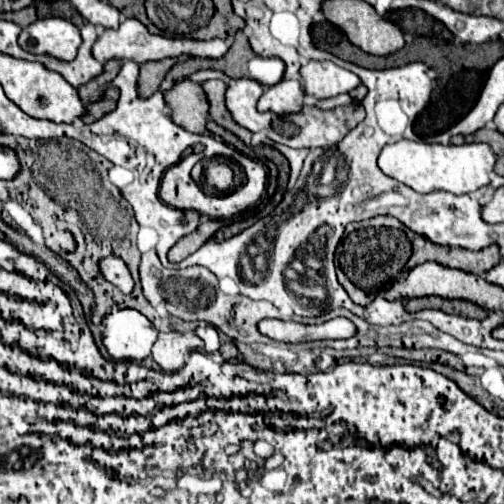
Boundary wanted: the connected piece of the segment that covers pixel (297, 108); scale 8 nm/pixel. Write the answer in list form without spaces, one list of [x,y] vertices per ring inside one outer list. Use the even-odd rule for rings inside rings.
[[[280,81],[266,89],[258,99],[258,111],[272,111],[278,115],[300,113],[304,109],[304,91],[300,81]]]

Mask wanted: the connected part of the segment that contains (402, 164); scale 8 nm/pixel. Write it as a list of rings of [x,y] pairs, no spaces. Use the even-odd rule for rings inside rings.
[[[400,139],[386,145],[380,151],[378,167],[388,177],[412,187],[418,193],[448,191],[454,195],[472,193],[490,183],[490,173],[496,163],[496,155],[486,143],[464,143],[464,145],[430,145],[410,139]]]

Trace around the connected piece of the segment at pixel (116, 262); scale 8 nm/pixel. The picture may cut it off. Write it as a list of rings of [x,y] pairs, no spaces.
[[[104,257],[98,261],[100,273],[106,281],[110,281],[112,285],[116,285],[122,293],[130,293],[134,287],[134,281],[130,277],[128,267],[124,265],[124,261],[120,257]]]

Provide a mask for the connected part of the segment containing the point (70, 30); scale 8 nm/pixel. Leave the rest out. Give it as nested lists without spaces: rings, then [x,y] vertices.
[[[48,17],[22,29],[18,45],[34,55],[50,55],[58,61],[72,61],[80,45],[80,33],[70,21]]]

